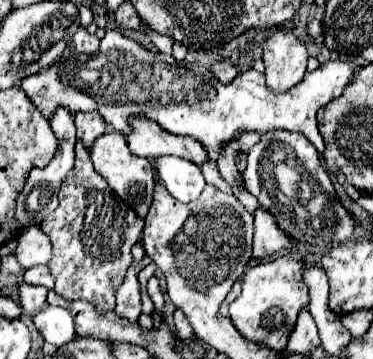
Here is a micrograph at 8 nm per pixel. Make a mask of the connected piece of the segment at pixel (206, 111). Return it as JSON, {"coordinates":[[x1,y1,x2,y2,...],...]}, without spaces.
{"coordinates":[[116,30,106,32,102,46,106,46,106,52,94,56,66,52,60,58,62,62,26,76,20,88,44,118,52,118,60,106,72,114,98,112,112,132,128,136,132,132,132,118,146,116,170,134,200,140,208,150,208,160,201,167,205,181,228,194,232,193,231,186,221,178,217,167,218,152,228,140,240,132,264,134,268,130,288,130,304,134,322,154,324,140,318,132,316,112,342,94,356,68,350,62,326,62,316,72,308,72,304,82,286,92,276,92,266,84,264,74,256,70,238,74,230,84,224,84,206,66,186,60,178,62,160,52,152,54]]}

